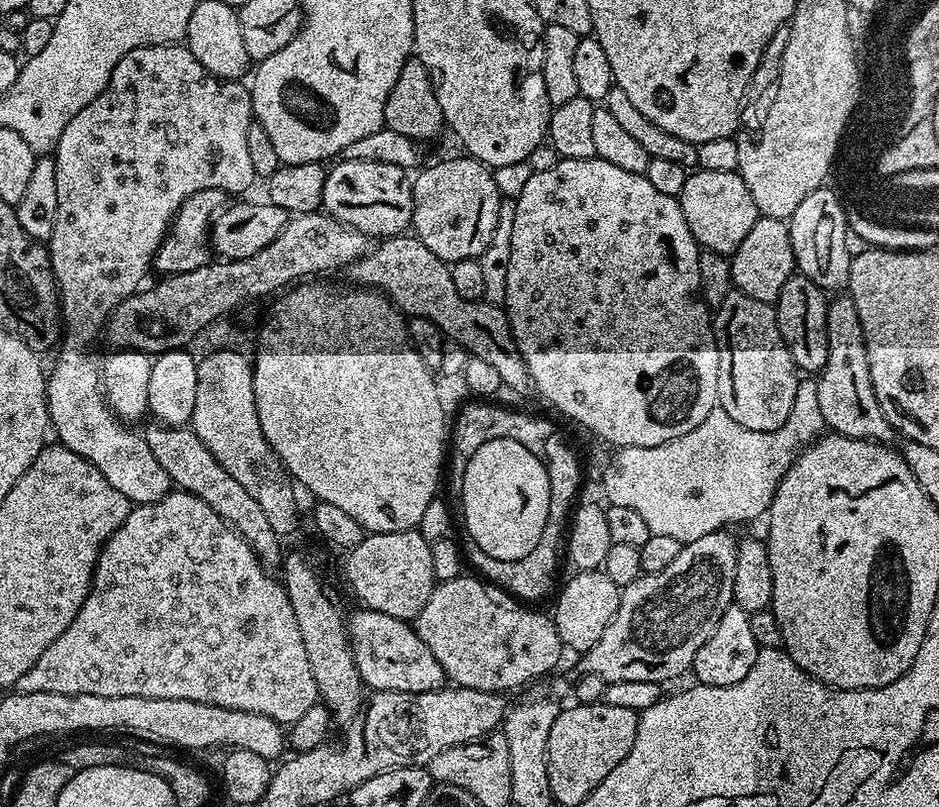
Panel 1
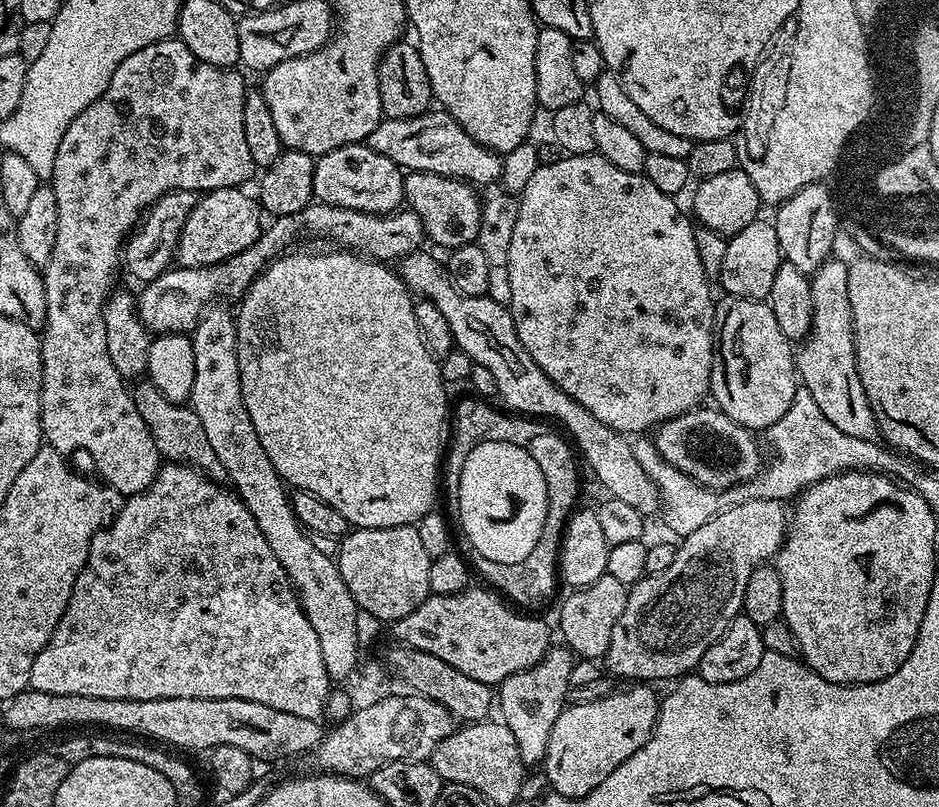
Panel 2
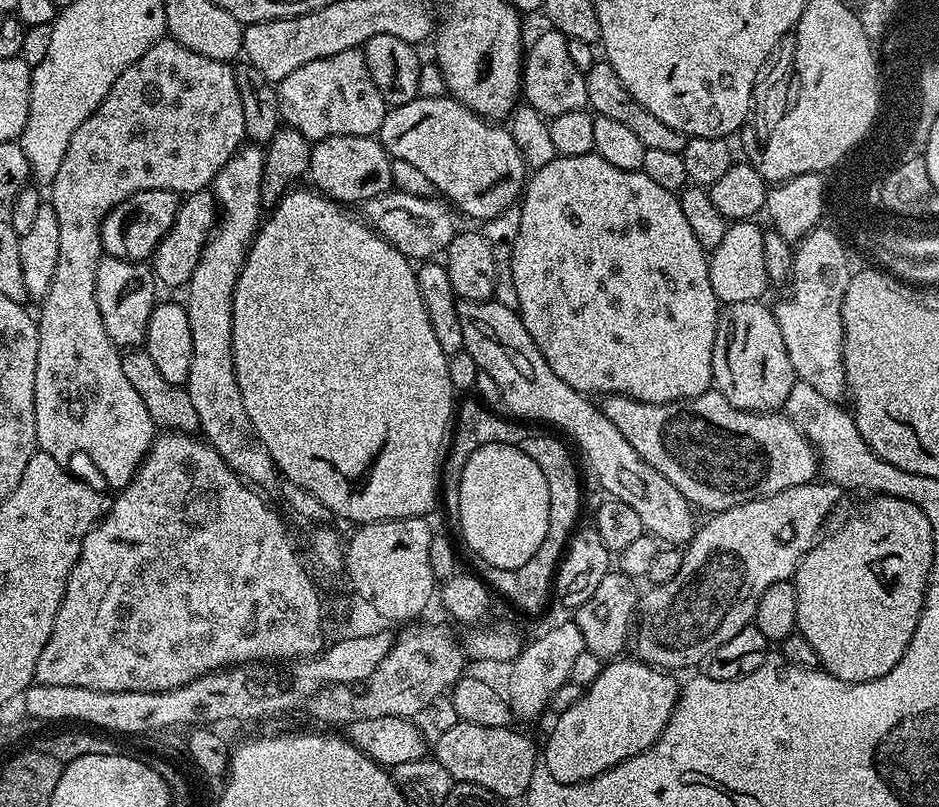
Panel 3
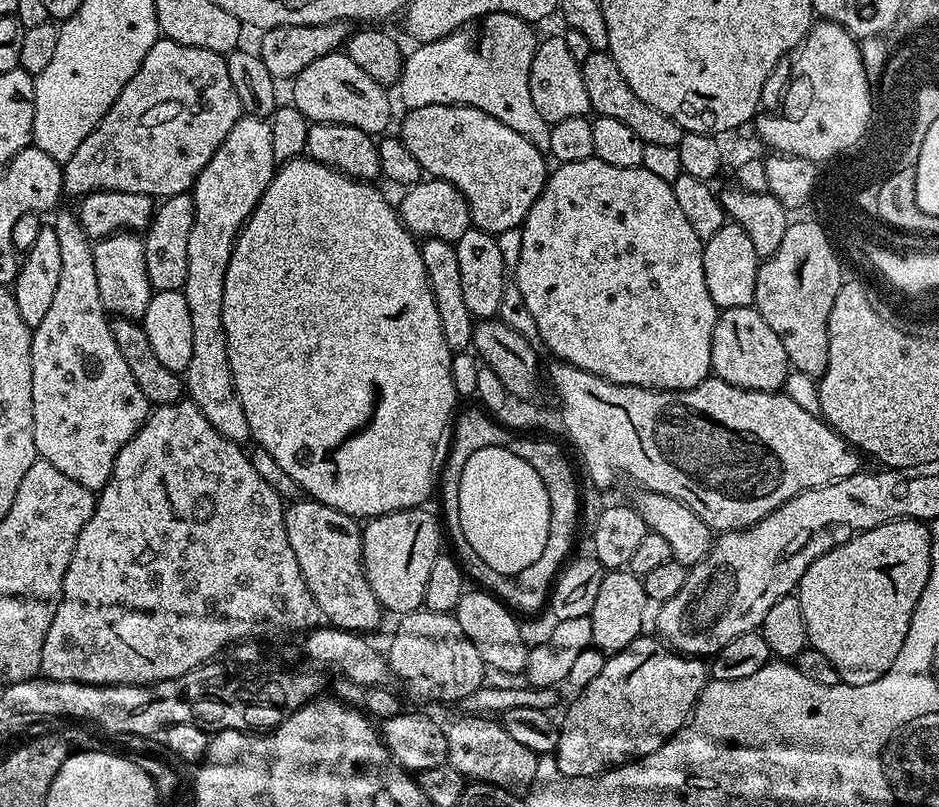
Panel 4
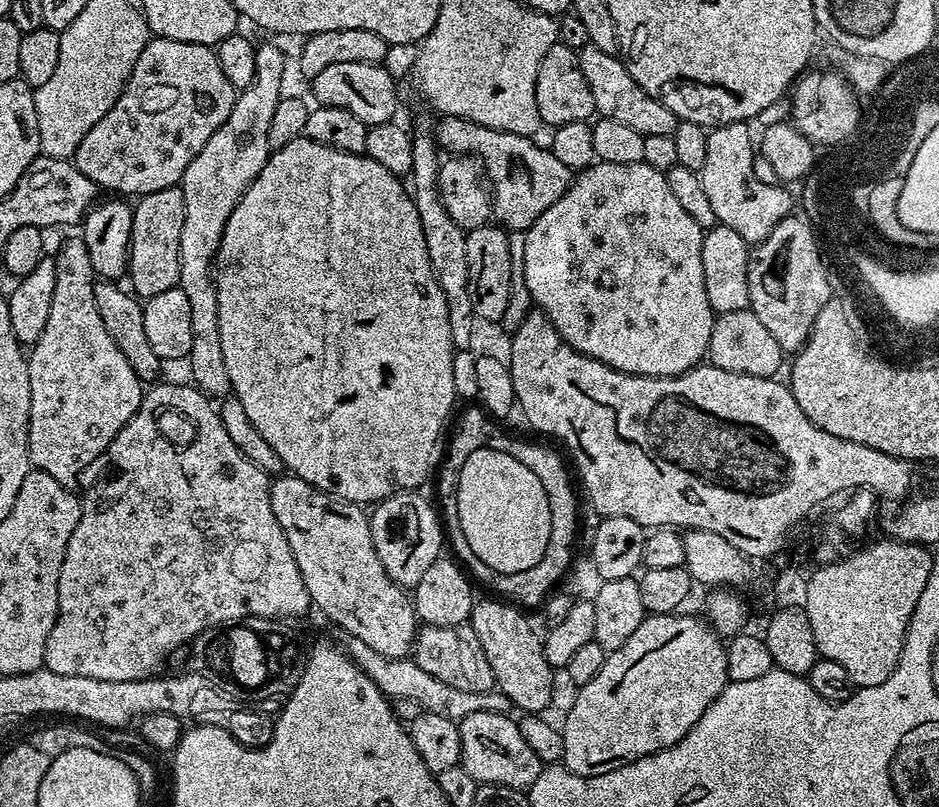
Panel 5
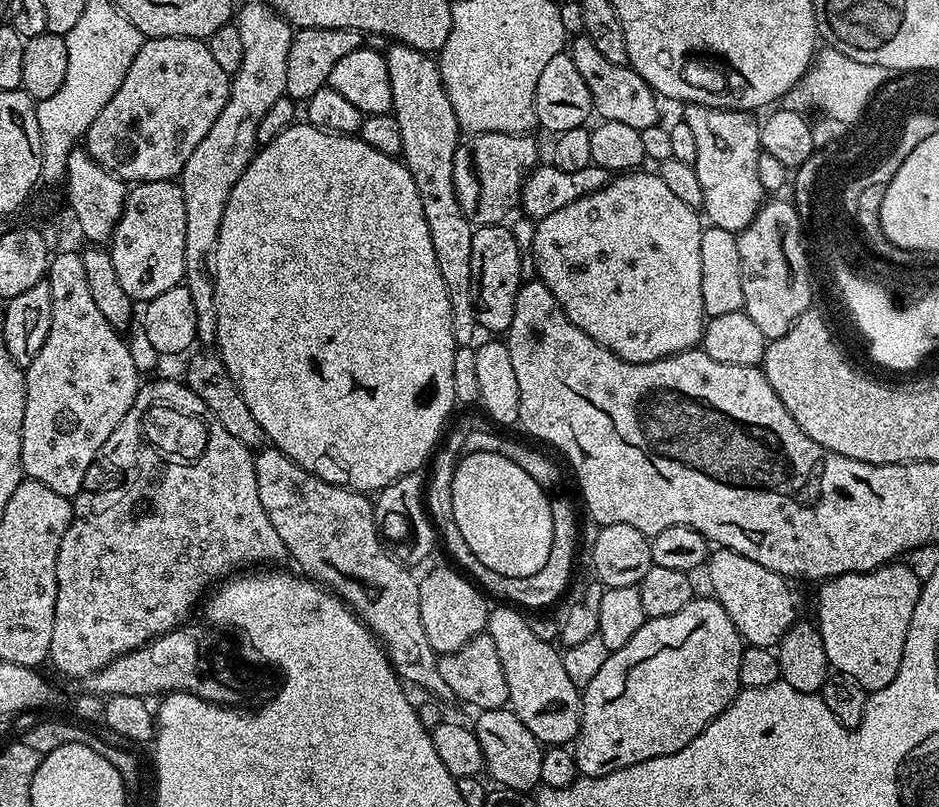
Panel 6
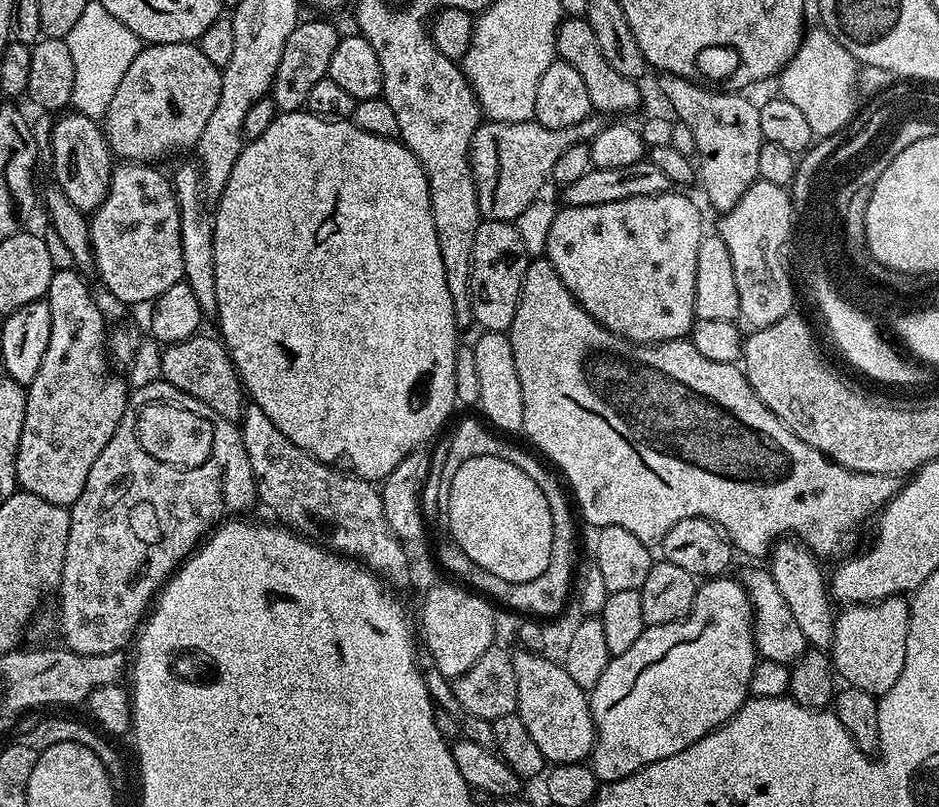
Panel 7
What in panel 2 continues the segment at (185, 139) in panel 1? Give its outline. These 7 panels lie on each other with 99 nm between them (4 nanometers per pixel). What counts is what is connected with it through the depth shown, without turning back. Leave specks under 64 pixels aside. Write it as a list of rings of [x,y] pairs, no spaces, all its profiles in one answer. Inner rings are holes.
[[[178,38],[159,40],[126,58],[114,70],[114,78],[110,78],[110,86],[97,100],[90,102],[70,126],[66,126],[66,134],[62,134],[62,143],[58,146],[58,155],[54,157],[54,174],[50,187],[54,190],[54,198],[58,198],[58,235],[54,237],[54,254],[50,254],[50,262],[43,265],[44,297],[46,298],[46,322],[40,336],[40,353],[42,354],[42,398],[40,399],[40,430],[47,447],[65,454],[71,454],[75,448],[88,452],[90,459],[96,463],[100,471],[99,479],[109,488],[113,488],[121,496],[137,496],[146,490],[156,480],[162,467],[162,457],[158,446],[154,446],[154,438],[142,418],[138,414],[138,406],[134,406],[129,385],[125,377],[114,370],[114,362],[110,362],[110,350],[106,350],[106,322],[104,321],[104,304],[110,293],[117,287],[116,271],[122,268],[122,249],[126,237],[140,223],[145,211],[152,207],[158,198],[168,192],[195,192],[203,194],[216,188],[240,188],[257,171],[255,162],[250,158],[250,149],[246,146],[246,130],[242,126],[242,110],[244,109],[244,93],[246,85],[242,77],[236,73],[235,67],[215,68],[210,62],[202,62]]]

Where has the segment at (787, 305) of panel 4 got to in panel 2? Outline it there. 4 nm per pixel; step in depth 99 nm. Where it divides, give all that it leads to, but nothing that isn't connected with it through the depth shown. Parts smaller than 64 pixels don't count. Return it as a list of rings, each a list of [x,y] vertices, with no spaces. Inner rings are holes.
[[[829,258],[811,273],[814,314],[808,339],[799,345],[795,353],[799,383],[808,391],[810,398],[818,402],[818,410],[850,438],[875,441],[878,436],[874,410],[862,390],[862,378],[858,378],[858,366],[854,354],[854,322],[850,310],[848,266]]]

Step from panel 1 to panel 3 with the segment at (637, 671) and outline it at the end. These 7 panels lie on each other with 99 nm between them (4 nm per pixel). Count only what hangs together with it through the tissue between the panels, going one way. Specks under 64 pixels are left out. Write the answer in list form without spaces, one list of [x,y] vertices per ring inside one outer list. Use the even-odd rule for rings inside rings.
[[[813,482],[789,486],[778,494],[749,498],[745,504],[727,508],[709,515],[705,524],[696,529],[695,536],[683,549],[684,557],[678,574],[670,582],[649,587],[638,601],[638,623],[634,628],[635,659],[651,664],[653,668],[677,670],[703,665],[708,656],[722,642],[730,642],[738,630],[755,621],[758,598],[775,584],[791,581],[796,575],[800,559],[817,543],[824,519],[839,502],[841,489],[827,482]]]

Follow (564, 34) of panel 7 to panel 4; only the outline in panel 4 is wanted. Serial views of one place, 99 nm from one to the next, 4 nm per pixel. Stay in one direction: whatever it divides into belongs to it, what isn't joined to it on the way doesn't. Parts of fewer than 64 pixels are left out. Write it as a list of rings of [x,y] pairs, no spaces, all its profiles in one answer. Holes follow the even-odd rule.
[[[593,50],[585,60],[580,61],[580,69],[582,82],[586,85],[586,95],[590,98],[590,106],[596,116],[614,118],[618,122],[623,122],[625,126],[630,126],[630,130],[634,130],[634,134],[642,138],[644,145],[675,148],[680,145],[685,134],[684,128],[678,126],[674,118],[662,114],[662,110],[654,110],[654,106],[642,102],[642,98],[638,98],[638,94],[630,90],[630,86],[622,78],[622,70],[618,70],[614,58],[606,50]]]

